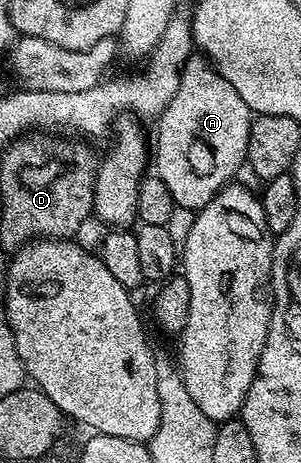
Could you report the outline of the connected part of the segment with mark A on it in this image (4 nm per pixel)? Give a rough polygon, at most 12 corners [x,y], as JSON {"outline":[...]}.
{"outline":[[206,58],[157,120],[154,177],[198,212],[245,166],[253,112]]}

